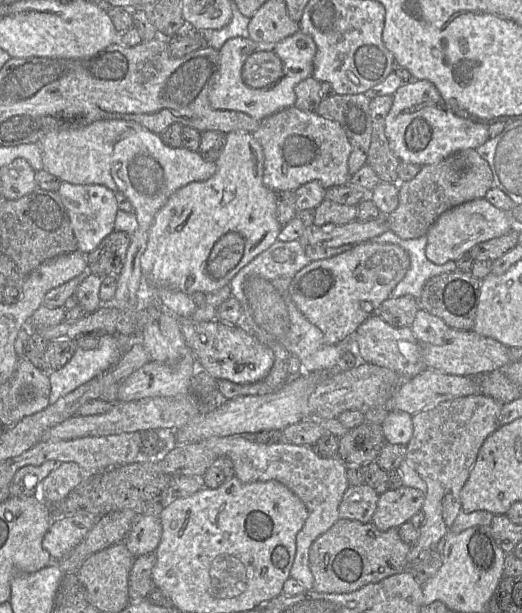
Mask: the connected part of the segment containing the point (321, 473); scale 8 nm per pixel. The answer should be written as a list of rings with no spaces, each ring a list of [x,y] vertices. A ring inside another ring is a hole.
[[[227,436],[227,437],[211,437],[208,439],[205,439],[201,441],[202,443],[205,444],[205,446],[209,449],[211,449],[213,452],[215,452],[219,457],[229,457],[234,463],[234,468],[235,468],[235,476],[243,483],[252,483],[252,482],[266,482],[266,481],[278,481],[282,484],[284,484],[286,487],[288,487],[299,499],[304,503],[304,505],[307,508],[308,511],[308,517],[301,528],[301,530],[298,532],[296,535],[296,554],[295,554],[295,559],[293,562],[293,565],[290,570],[290,578],[293,578],[300,582],[306,590],[311,590],[313,589],[313,584],[314,584],[314,577],[313,574],[310,570],[309,567],[309,550],[313,542],[319,538],[321,535],[323,535],[325,532],[327,532],[339,519],[339,505],[342,501],[343,495],[345,491],[350,487],[346,478],[346,468],[347,465],[339,458],[322,458],[319,455],[317,455],[312,446],[303,446],[303,445],[294,445],[292,443],[288,442],[281,442],[277,444],[261,444],[261,443],[254,443],[250,442],[247,439],[242,438],[241,436]]]

